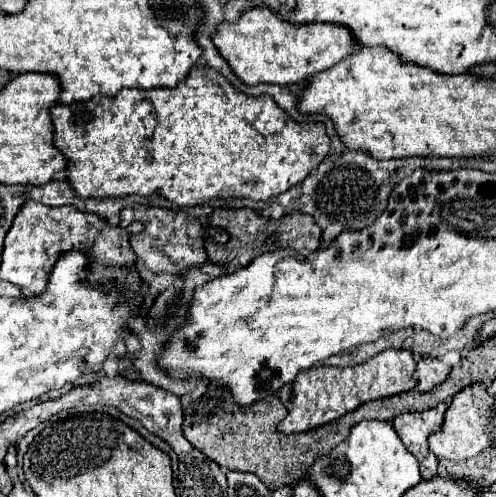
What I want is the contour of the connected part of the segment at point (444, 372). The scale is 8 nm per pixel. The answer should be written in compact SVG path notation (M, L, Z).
M423 357L417 363L417 369L413 373L415 381L417 381L417 391L425 393L431 391L435 385L439 385L441 381L445 381L445 377L449 375L449 365L445 365L441 359L435 357Z

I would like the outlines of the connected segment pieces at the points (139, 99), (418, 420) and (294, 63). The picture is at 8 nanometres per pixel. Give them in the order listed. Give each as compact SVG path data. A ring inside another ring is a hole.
M193 67L191 73L177 83L173 89L151 89L151 91L139 91L139 89L123 89L115 97L103 97L97 95L85 103L73 103L73 105L55 105L49 109L53 127L55 127L55 137L53 145L67 157L67 181L71 189L81 197L81 199L115 199L115 197L127 197L127 195L161 195L179 207L197 207L197 205L207 205L211 199L253 199L253 201L267 201L271 197L277 197L285 193L289 187L297 185L303 181L317 165L319 161L329 153L329 137L325 133L325 127L321 123L295 123L287 113L283 113L277 103L267 97L247 97L239 93L225 77L221 77L215 69L211 67Z
M439 403L429 411L399 415L393 421L393 427L403 445L407 447L407 451L419 459L423 479L433 479L437 475L437 457L429 451L427 437L441 429L445 411L447 403Z
M253 7L241 13L237 21L219 23L211 39L219 55L245 85L305 83L355 49L355 45L351 45L351 33L345 29L335 25L291 25L289 21L281 21L267 7Z

